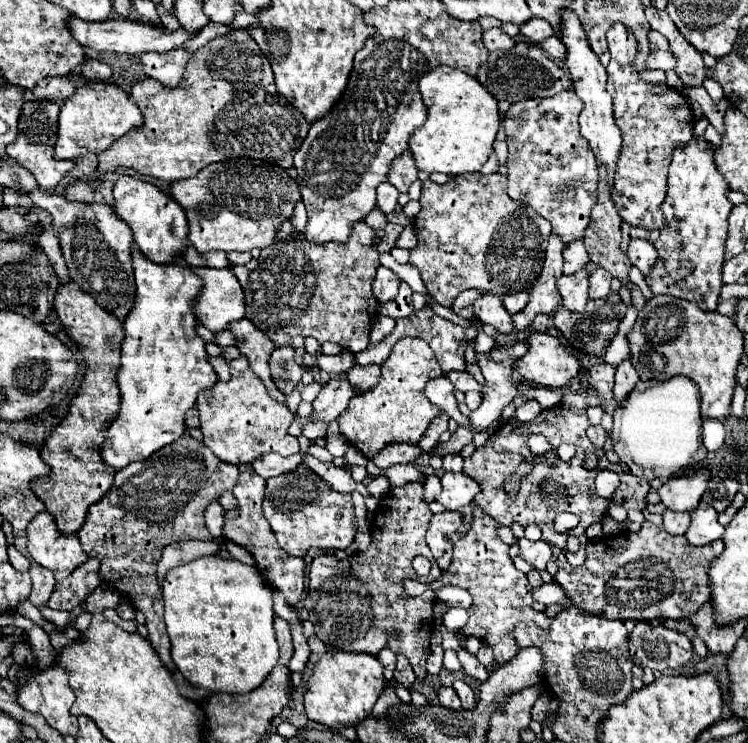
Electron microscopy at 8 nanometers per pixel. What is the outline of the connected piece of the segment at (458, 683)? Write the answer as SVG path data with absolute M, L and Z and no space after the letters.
M454 680L454 690L458 692L458 696L460 696L460 700L462 700L462 708L464 710L470 710L470 708L476 708L476 694L474 694L474 690L466 684L466 682L462 682L462 680Z

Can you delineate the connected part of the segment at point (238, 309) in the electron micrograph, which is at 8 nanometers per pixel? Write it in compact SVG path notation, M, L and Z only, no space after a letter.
M194 268L204 280L204 288L194 304L194 314L212 332L228 330L228 326L244 318L244 294L238 278L230 268Z

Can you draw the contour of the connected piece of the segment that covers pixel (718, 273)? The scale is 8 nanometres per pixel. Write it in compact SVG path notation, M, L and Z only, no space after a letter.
M704 136L692 138L672 154L668 170L668 194L662 204L666 226L656 240L658 264L650 278L646 278L654 294L670 294L692 300L702 310L716 310L722 288L724 244L728 236L728 214L732 202L728 200L730 186L714 164L714 150Z

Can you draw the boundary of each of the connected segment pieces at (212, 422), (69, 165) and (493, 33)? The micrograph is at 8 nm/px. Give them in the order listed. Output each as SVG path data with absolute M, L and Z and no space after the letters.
M250 370L232 376L230 382L218 382L212 388L202 390L196 400L196 410L204 444L228 464L252 464L258 456L268 452L278 452L280 456L300 452L298 440L288 434L294 414L286 408L286 404L276 402L268 394L264 382Z
M26 102L20 114L20 122L18 122L20 134L12 144L6 146L6 152L34 174L42 190L54 190L60 184L60 180L74 168L74 162L70 160L54 160L54 138L58 130L58 112L60 112L60 106L54 102L42 102L42 104Z
M502 28L486 30L484 36L482 36L482 40L484 40L484 46L490 52L494 52L494 50L510 50L514 46L514 40L508 34L504 34Z

